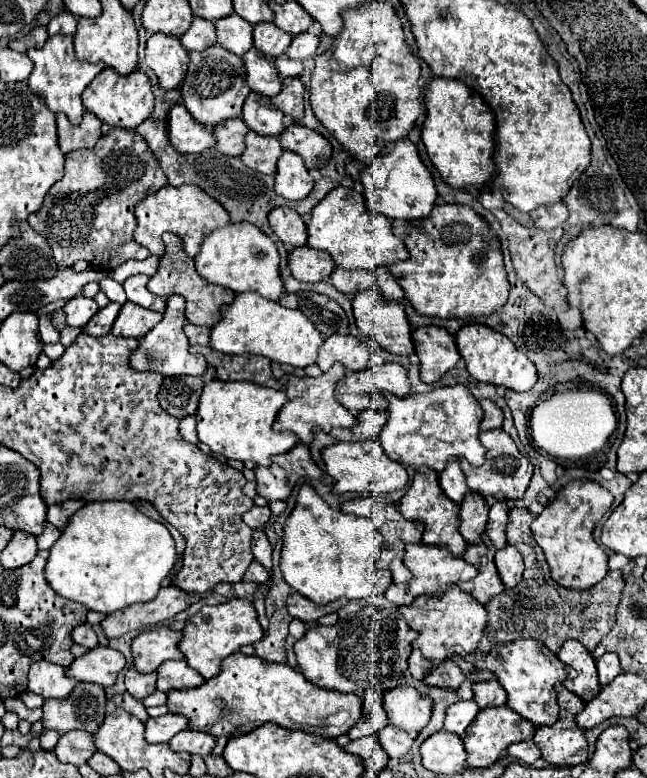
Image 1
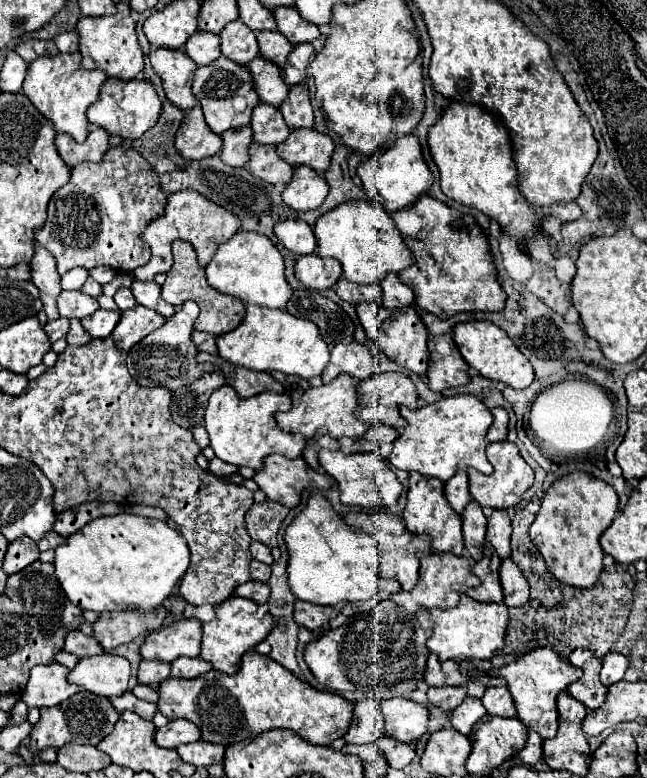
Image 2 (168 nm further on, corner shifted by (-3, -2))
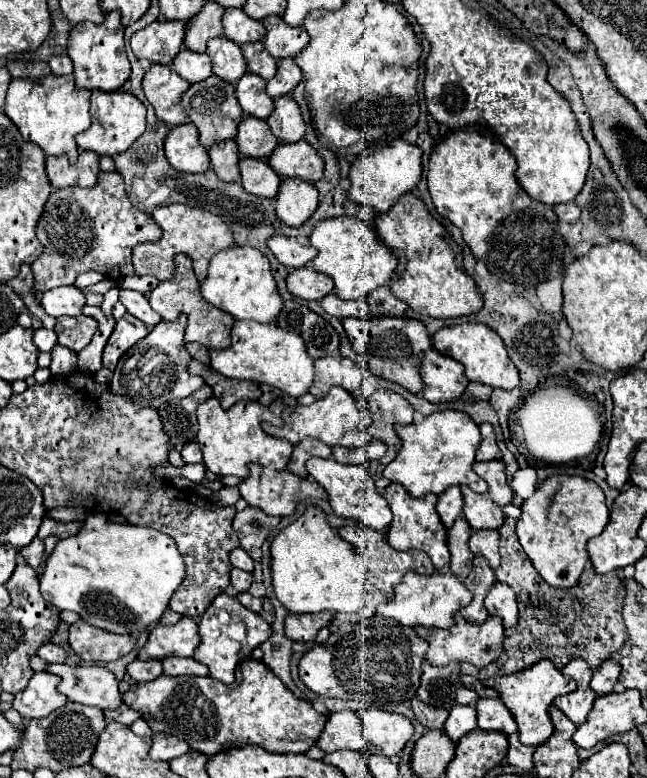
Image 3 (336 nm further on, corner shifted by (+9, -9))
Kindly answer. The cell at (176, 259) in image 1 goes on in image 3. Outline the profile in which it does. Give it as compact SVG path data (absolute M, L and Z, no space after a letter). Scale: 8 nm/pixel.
M177 254L175 256L175 276L167 282L161 282L151 294L149 294L151 308L161 314L163 320L177 320L177 314L183 312L187 314L187 332L185 332L185 342L199 342L207 348L227 348L231 346L231 328L233 328L233 316L225 314L223 310L211 306L209 302L203 300L199 292L199 282L193 274L191 258Z

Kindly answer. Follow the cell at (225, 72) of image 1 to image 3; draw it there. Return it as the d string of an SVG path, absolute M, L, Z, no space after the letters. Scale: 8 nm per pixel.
M209 76L207 80L189 86L189 90L183 94L181 104L189 116L189 120L199 130L199 142L209 148L213 142L221 142L227 138L233 138L237 134L237 126L243 118L243 112L239 112L239 104L235 102L235 88L229 82L223 82L221 78Z

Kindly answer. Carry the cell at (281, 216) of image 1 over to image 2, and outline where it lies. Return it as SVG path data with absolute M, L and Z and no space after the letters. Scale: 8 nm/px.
M285 219L275 225L275 235L283 243L283 247L295 255L313 253L317 247L317 239L311 227L301 219Z

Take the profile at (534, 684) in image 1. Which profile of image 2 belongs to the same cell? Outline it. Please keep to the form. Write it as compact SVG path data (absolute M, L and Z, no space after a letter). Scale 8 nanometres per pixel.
M539 647L535 651L529 651L525 655L519 655L513 663L507 663L499 669L489 671L491 677L503 677L507 681L507 687L513 695L517 717L533 731L537 731L543 739L555 737L557 733L557 705L555 699L559 691L563 691L567 685L571 685L575 679L579 679L581 671L575 669L571 663L563 661L555 651L547 647Z

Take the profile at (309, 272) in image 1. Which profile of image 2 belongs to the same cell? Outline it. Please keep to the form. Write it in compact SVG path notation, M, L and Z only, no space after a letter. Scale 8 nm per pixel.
M315 253L297 259L295 277L311 289L329 289L341 277L341 267L337 259L323 259Z

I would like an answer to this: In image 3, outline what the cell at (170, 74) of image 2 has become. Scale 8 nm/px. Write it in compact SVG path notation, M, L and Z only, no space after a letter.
M151 64L143 76L143 92L155 108L157 118L167 126L187 124L187 114L181 106L181 94L189 88L171 66Z

